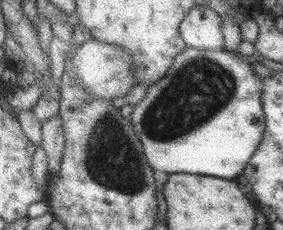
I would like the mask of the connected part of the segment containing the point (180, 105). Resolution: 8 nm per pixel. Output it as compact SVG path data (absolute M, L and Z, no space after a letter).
M184 46L174 57L168 71L146 88L144 97L133 106L128 116L134 133L141 141L144 159L150 169L166 174L190 173L232 180L242 174L262 139L265 127L260 102L262 80L254 74L250 64L242 61L239 53L232 54L224 47L201 50Z

